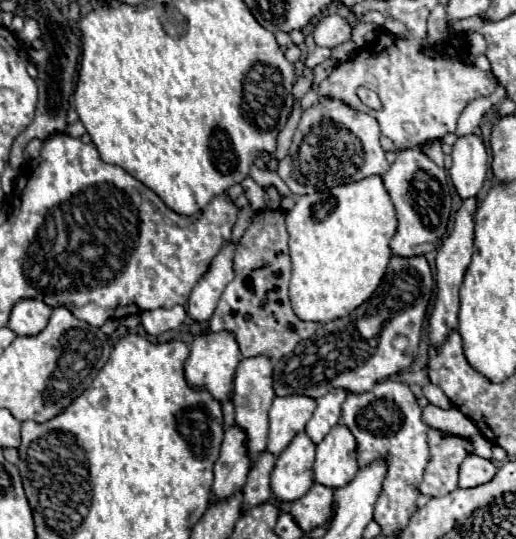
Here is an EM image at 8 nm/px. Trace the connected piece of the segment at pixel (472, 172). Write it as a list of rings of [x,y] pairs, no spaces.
[[[459,136],[453,144],[451,180],[461,198],[477,196],[487,176],[487,148],[481,136]]]

